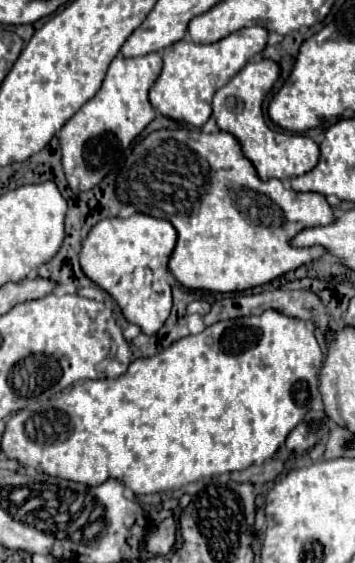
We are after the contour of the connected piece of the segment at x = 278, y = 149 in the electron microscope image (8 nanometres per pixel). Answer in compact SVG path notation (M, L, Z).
M253 60L245 64L243 70L229 84L225 84L213 98L213 116L217 120L217 126L225 132L231 132L239 140L243 156L255 166L257 176L261 180L301 176L313 170L319 160L319 146L309 136L275 132L265 124L261 104L277 78L279 66L273 60Z

